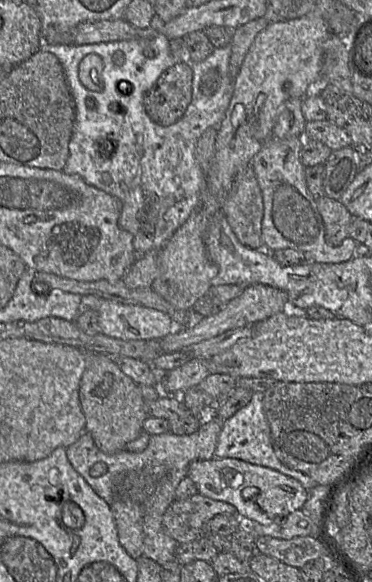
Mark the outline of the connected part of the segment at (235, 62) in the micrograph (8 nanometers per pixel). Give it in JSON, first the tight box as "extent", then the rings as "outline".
{"extent":[229,17,269,77],"outline":[[[260,17],[232,30],[229,60],[229,71],[232,77],[236,77],[239,73],[244,58],[255,37],[268,25],[269,22],[264,17]]]}

